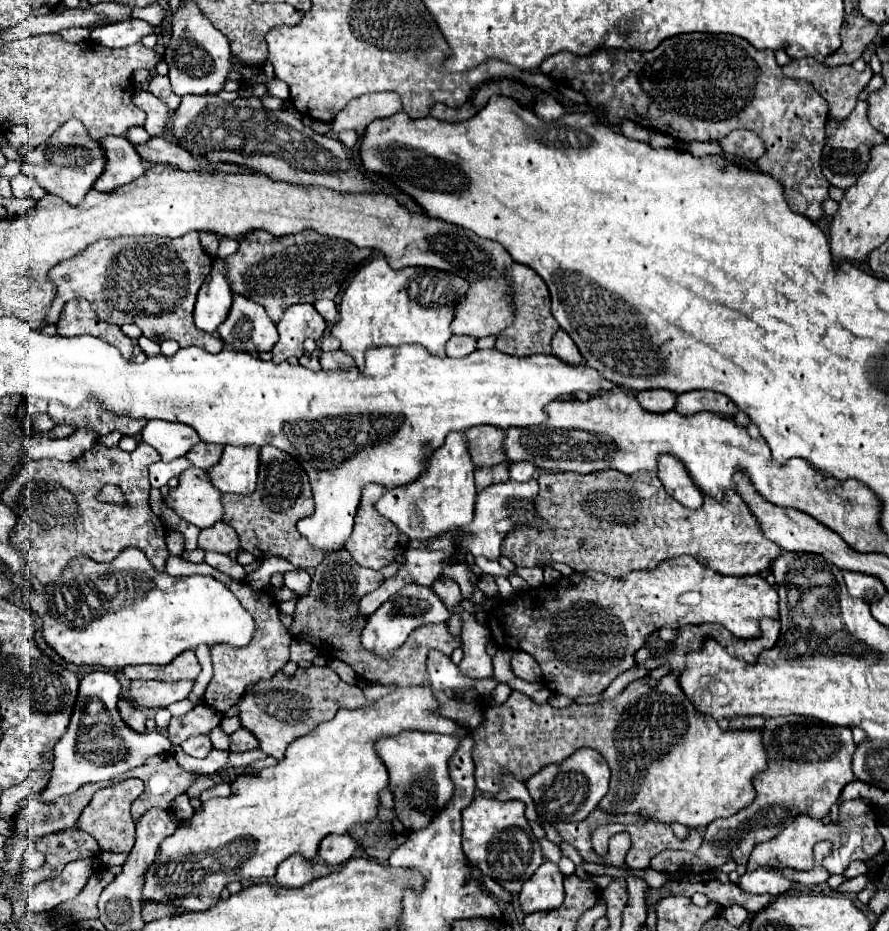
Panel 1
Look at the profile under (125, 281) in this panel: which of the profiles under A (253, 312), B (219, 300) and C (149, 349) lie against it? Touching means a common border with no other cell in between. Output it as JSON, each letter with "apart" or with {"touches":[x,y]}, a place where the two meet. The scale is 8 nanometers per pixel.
{"A":{"touches":[221,339]},"B":{"touches":[195,302]},"C":{"touches":[150,339]}}

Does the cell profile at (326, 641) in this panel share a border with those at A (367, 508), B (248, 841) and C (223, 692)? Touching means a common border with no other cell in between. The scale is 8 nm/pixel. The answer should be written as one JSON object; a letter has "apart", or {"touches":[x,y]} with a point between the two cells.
{"A":{"touches":[358,562]},"B":{"touches":[412,686]},"C":{"touches":[289,633]}}

